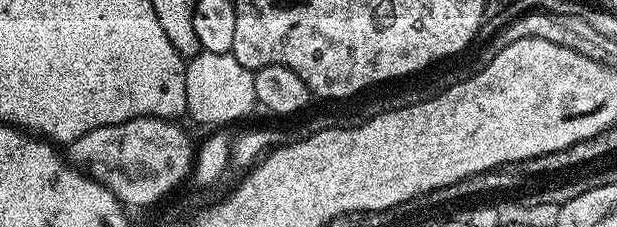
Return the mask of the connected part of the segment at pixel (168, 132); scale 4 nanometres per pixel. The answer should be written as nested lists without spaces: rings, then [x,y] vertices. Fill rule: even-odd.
[[[140,117],[107,127],[95,127],[68,146],[76,168],[106,185],[126,207],[153,205],[165,197],[194,168],[195,146],[187,130],[173,119]]]

